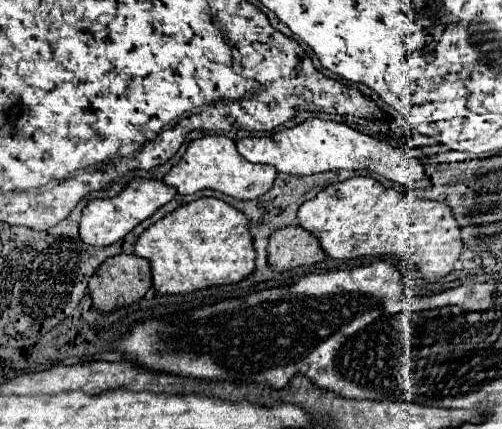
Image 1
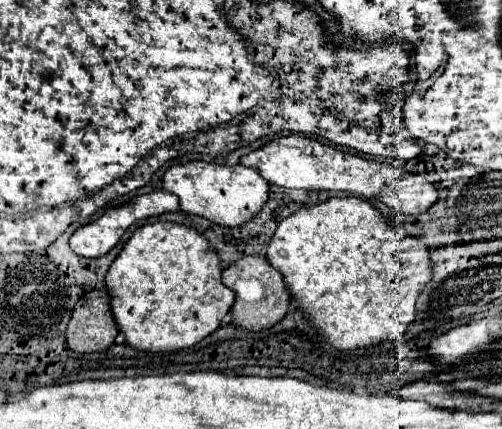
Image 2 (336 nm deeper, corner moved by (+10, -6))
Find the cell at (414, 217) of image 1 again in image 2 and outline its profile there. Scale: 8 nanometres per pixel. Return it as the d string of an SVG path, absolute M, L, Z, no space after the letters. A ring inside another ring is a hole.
M344 197L304 207L280 221L272 241L266 247L266 261L284 277L290 299L302 311L316 333L338 351L372 347L382 341L402 341L408 325L416 317L416 299L422 287L432 279L432 263L428 249L410 245L410 237L402 245L398 233L382 219L382 215L364 199Z

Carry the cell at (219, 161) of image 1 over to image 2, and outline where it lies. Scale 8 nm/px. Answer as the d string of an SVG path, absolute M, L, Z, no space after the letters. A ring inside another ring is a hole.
M190 161L172 165L162 177L164 189L180 199L180 209L204 217L222 227L240 227L250 221L268 201L270 185L254 171L242 165L218 165L206 161Z

